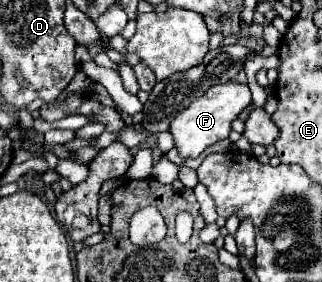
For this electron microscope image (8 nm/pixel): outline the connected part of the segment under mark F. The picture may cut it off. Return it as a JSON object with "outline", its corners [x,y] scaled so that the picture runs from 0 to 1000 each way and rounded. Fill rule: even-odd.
{"outline":[[[705,291],[643,319],[618,355],[606,355],[587,383],[575,383],[537,433],[531,475],[543,489],[543,518],[568,560],[618,553],[649,511],[693,496],[717,468],[717,433],[780,369],[780,319],[767,298],[748,291]]]}

